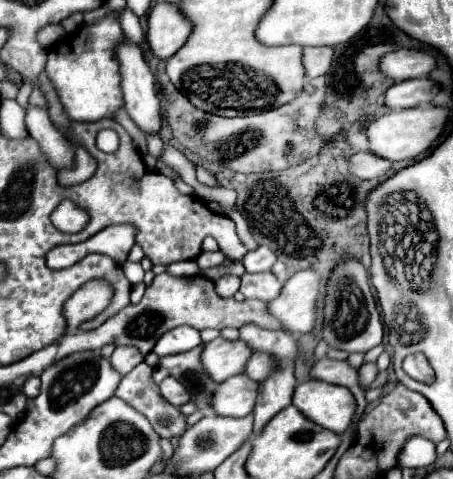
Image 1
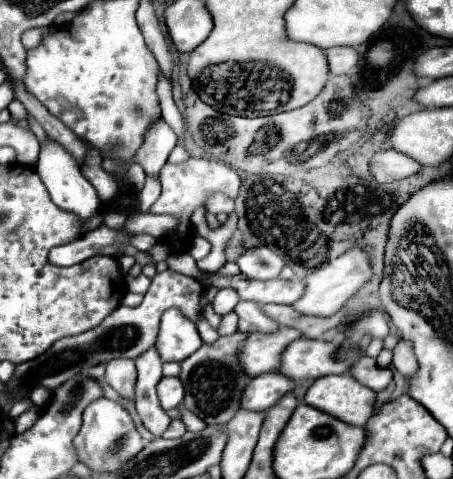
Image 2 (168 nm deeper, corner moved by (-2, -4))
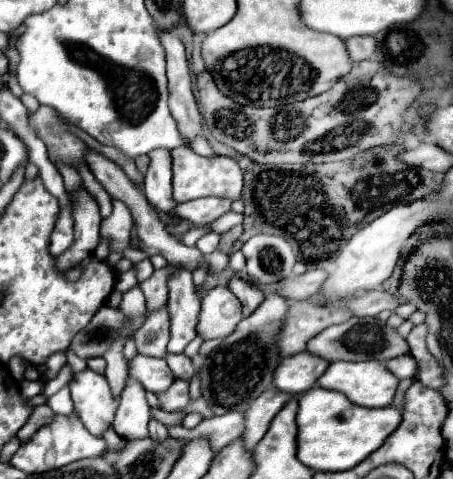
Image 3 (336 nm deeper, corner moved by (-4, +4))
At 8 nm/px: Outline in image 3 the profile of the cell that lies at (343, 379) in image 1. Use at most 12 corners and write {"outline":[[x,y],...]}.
{"outline":[[410,354],[386,360],[396,378],[416,376],[416,360]]}

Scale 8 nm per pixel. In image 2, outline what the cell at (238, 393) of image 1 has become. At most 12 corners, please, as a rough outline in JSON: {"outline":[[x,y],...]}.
{"outline":[[278,372],[250,380],[242,408],[264,412],[296,388]]}

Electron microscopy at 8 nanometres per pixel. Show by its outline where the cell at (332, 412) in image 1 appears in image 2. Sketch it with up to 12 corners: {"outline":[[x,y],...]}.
{"outline":[[350,374],[322,376],[306,404],[366,426],[376,392]]}

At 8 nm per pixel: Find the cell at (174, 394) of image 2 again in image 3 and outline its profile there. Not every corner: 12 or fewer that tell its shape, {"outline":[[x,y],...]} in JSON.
{"outline":[[138,354],[130,376],[154,394],[176,380],[164,358]]}

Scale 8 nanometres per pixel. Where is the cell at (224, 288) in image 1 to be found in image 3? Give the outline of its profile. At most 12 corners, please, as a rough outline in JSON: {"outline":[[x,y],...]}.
{"outline":[[226,286],[202,298],[198,334],[232,334],[242,320],[240,302]]}

